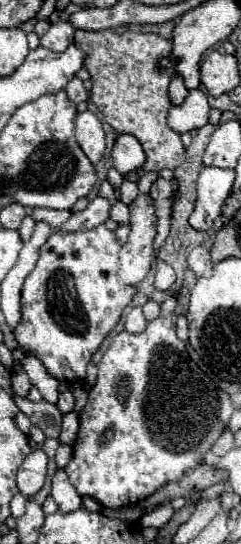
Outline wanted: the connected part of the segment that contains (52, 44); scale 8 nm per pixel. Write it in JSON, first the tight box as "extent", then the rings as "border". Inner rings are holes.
{"extent":[40,20,76,52],"border":[[[58,20],[56,24],[52,24],[52,28],[40,38],[40,44],[48,50],[54,52],[64,52],[72,40],[74,40],[74,32],[76,28],[68,22],[68,20]]]}

